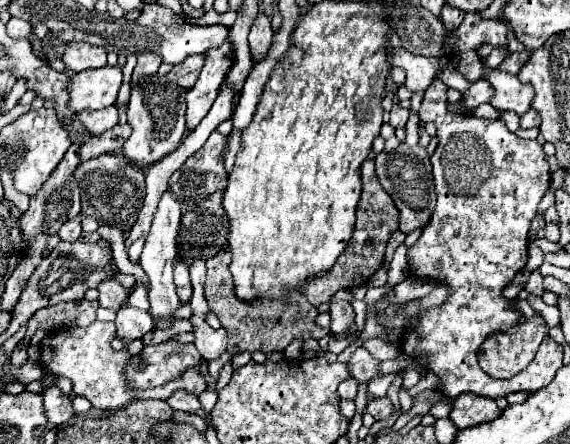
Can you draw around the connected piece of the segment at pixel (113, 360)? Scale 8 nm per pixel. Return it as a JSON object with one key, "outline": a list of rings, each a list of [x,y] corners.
{"outline":[[[95,321],[89,327],[73,327],[65,331],[53,331],[53,335],[45,335],[43,341],[39,343],[39,359],[43,371],[57,375],[57,377],[67,377],[73,381],[75,393],[89,399],[93,407],[105,409],[105,411],[115,411],[131,403],[133,399],[169,399],[177,389],[185,389],[193,395],[201,395],[207,389],[205,377],[199,373],[185,371],[179,379],[173,379],[165,385],[145,389],[145,391],[135,391],[129,387],[129,381],[125,377],[125,365],[131,359],[131,353],[127,349],[115,353],[111,347],[111,341],[115,337],[115,323],[103,323]]]}

